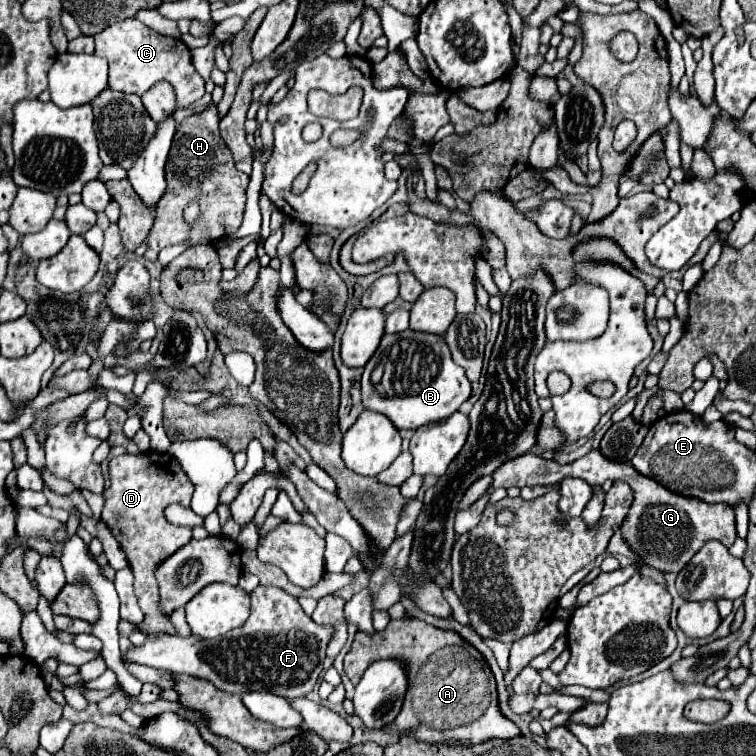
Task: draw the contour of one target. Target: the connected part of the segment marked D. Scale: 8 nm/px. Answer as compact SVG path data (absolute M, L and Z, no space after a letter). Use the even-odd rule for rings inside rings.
M153 449L139 455L125 453L125 455L113 457L109 461L109 479L111 479L111 487L103 491L105 505L103 505L101 519L107 523L113 537L119 541L121 549L127 555L129 567L135 573L135 595L145 613L145 621L139 623L139 629L143 633L165 631L175 635L175 629L169 617L163 617L159 613L159 603L157 603L159 593L157 593L157 581L155 581L153 569L159 561L167 559L171 553L175 553L177 549L181 549L191 541L191 529L171 525L165 519L163 511L173 503L181 503L187 507L185 501L191 501L195 485L191 483L187 473L181 471L173 455L159 453Z

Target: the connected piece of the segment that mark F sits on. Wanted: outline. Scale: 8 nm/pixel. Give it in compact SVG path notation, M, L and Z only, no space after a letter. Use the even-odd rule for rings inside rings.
M259 585L251 593L251 615L241 625L239 629L233 629L225 633L223 637L215 639L199 639L195 635L183 639L183 637L163 637L157 641L147 639L145 645L133 647L127 655L123 655L123 661L135 661L143 665L151 665L157 669L169 669L173 673L183 673L191 675L197 679L207 679L211 681L217 689L227 691L227 693L237 693L245 695L251 691L267 691L285 699L297 699L297 697L307 697L315 685L317 679L323 671L323 661L325 661L325 651L335 633L333 625L317 625L299 605L299 601L285 593L279 587L263 587Z

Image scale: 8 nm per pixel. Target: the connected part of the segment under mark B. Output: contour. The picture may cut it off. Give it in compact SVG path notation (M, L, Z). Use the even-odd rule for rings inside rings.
M403 331L395 335L383 335L375 355L367 361L363 377L361 377L361 395L363 407L375 413L387 415L397 429L419 429L427 423L437 423L451 417L471 395L471 383L467 381L463 369L453 363L451 351L441 335L419 333L419 331Z

